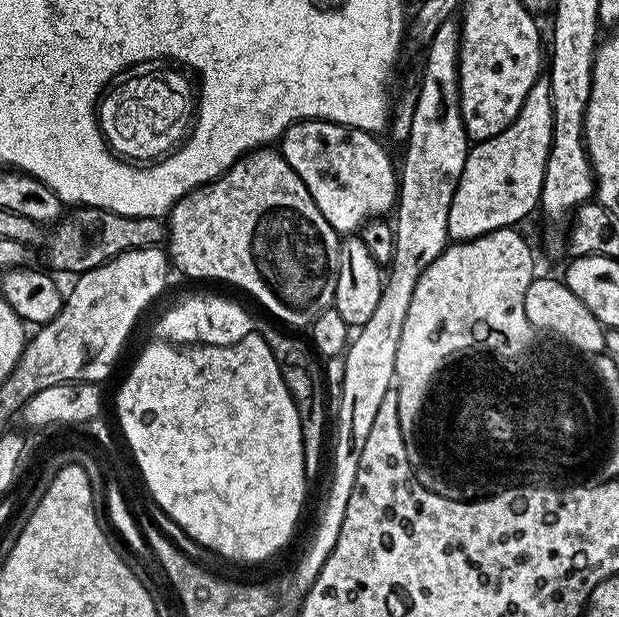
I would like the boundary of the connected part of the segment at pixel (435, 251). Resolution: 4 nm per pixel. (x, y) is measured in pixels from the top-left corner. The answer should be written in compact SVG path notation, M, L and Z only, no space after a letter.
M454 18L445 21L441 29L433 35L433 41L426 44L427 57L422 60L424 80L421 82L420 96L413 114L412 132L405 144L407 152L403 155L403 167L397 171L397 208L394 210L395 221L395 252L389 264L383 282L383 292L377 301L377 309L373 309L373 317L358 328L359 336L350 340L349 346L342 356L345 365L343 384L337 389L339 395L339 416L334 416L335 448L330 448L329 463L331 467L331 484L327 487L327 500L323 503L323 512L315 523L315 532L291 575L291 588L287 595L294 601L301 601L309 593L313 581L317 581L317 573L321 573L321 565L329 561L329 553L333 553L333 545L337 545L337 536L341 534L341 525L345 522L345 509L349 506L349 497L353 493L353 485L357 482L357 465L361 465L361 452L365 450L365 441L369 437L373 420L377 418L377 408L385 393L393 389L395 383L395 366L397 365L397 345L401 341L401 329L405 329L405 317L409 317L409 301L413 301L413 289L417 289L417 281L421 281L421 273L437 261L437 257L447 248L447 218L449 205L453 205L453 193L459 184L461 169L465 169L465 161L469 150L467 126L463 123L463 110L459 96L459 23Z

